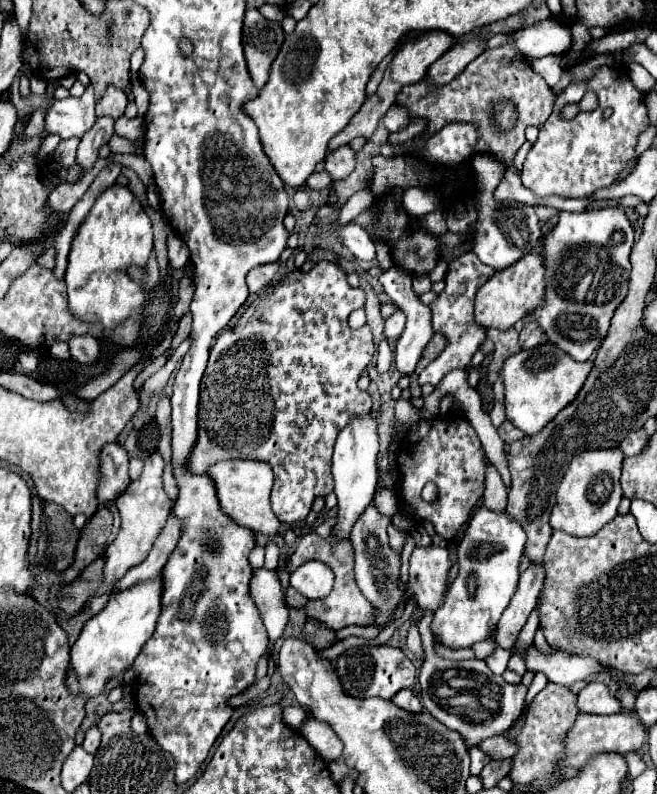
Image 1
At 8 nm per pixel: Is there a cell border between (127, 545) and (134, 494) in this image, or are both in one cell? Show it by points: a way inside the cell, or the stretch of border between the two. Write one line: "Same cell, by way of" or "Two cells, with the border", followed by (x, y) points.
Same cell, by way of (133, 520)

